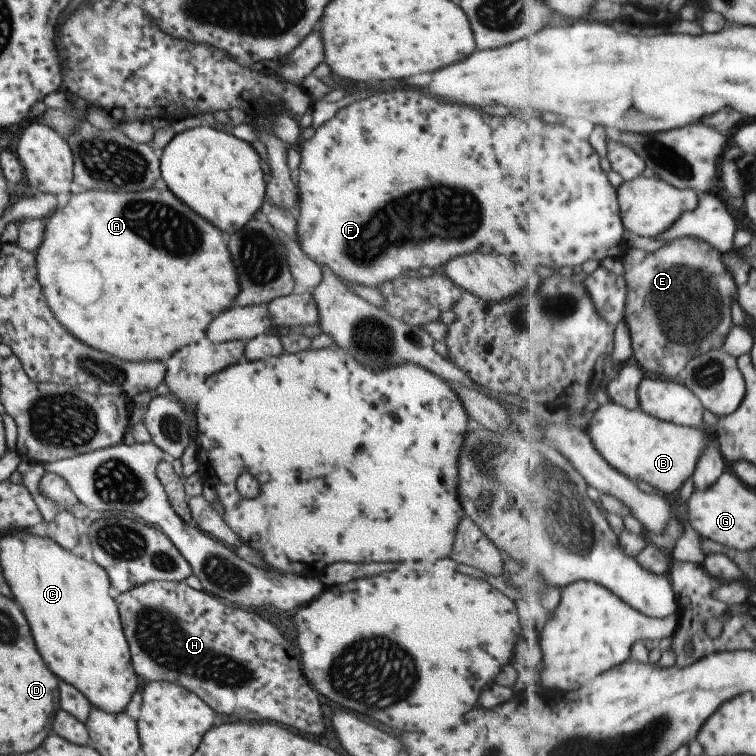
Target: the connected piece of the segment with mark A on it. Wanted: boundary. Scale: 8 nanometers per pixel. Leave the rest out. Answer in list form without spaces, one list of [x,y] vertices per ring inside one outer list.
[[[151,187],[144,191],[84,191],[72,195],[69,201],[53,211],[44,225],[44,231],[36,256],[36,279],[40,284],[42,295],[45,297],[47,306],[51,309],[53,316],[58,320],[66,331],[69,331],[78,341],[97,348],[105,354],[117,357],[124,361],[141,362],[159,361],[165,362],[171,354],[181,351],[181,348],[191,346],[193,342],[201,340],[207,328],[207,322],[223,312],[227,306],[231,306],[239,292],[239,282],[233,264],[229,262],[227,244],[223,242],[223,236],[217,228],[213,228],[208,220],[202,219],[196,212],[185,206],[171,191],[165,188]]]

